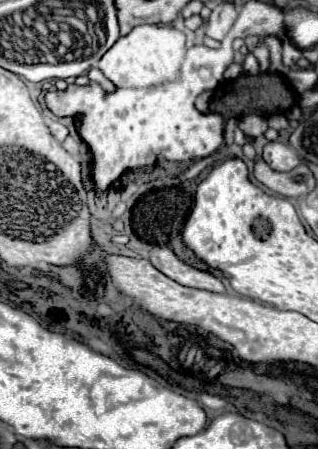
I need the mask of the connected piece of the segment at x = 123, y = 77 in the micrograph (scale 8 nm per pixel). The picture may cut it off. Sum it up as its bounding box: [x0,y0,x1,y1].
[99,26,187,88]

